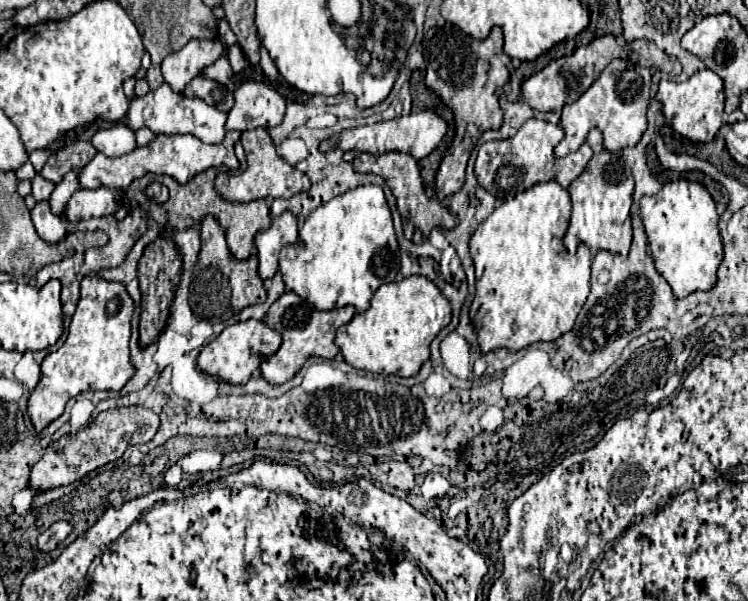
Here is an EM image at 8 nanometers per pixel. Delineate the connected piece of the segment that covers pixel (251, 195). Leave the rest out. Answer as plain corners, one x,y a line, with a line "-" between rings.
252,129
252,131
244,131
242,133
242,145
246,149
246,161
248,167
246,171
238,173
236,177
228,175
228,173
218,173
216,177
216,191
220,197
224,197
226,201
254,201
254,199
266,199
266,197
292,197
298,191
306,191
310,189
310,181
306,173
300,173
298,169
294,169
292,165
288,165
278,153
276,153
276,145
272,141
272,137
268,135
266,129

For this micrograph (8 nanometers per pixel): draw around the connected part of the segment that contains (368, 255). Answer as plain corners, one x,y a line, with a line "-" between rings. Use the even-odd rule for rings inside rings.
362,185
334,197
312,211
300,227
300,241
280,251
280,271
286,289
298,293
320,311
354,305
358,313
370,307
370,299
384,283
392,283
400,269
400,245
396,241
392,213
378,185

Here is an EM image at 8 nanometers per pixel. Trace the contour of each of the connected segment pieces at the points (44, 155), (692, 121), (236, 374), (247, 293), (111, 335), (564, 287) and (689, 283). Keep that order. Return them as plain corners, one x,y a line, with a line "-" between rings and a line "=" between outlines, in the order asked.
38,149
38,151
32,151
32,153
30,153
30,159
28,159
28,161
34,165
36,171
40,171
40,169
44,167
44,161
46,161
52,153
56,153
56,151
52,151
52,149
=
700,69
688,81
682,83
660,81
656,97
664,105
664,117
670,117
672,127
690,141
712,141
718,129
722,127
724,83
716,73
712,73
712,69
=
248,319
236,325
226,327
214,341
206,343
198,355
198,369
210,375
220,375
228,383
246,383
252,373
260,367
264,357
272,357
282,345
280,333
276,333
272,327
268,327
264,321
=
212,215
204,217
202,249
190,283
190,307
194,315
208,323
222,323
228,321
232,315
240,313
244,307
264,303
264,301
266,301
266,289
258,275
258,259
250,257
248,261
238,261
236,257
232,257
220,223
=
88,275
82,279
80,293
76,313
68,327
68,339
56,353
44,357
42,377
28,401
28,415
36,431
42,431
58,419
70,397
88,389
120,391
136,371
128,347
134,301
124,289
124,283
104,281
100,275
=
542,181
504,201
496,211
478,225
470,239
470,257
476,267
476,297
470,307
470,319
478,335
482,353
498,347
518,351
536,341
554,341
572,329
590,293
592,255
583,243
576,253
568,253
562,239
570,221
570,195
556,181
=
686,179
668,181
660,193
640,199
640,217
646,227
656,269
672,287
674,297
682,299
694,291
710,291
716,283
724,249
718,228
720,216
706,187

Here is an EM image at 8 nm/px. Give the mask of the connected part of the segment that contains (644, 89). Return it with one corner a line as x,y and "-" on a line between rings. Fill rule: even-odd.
612,59
592,87
574,103
564,105
560,125
564,129
564,139
556,145
554,153
558,157
576,151
592,127
598,127
604,135
604,147
608,151
620,151
624,147
634,147
648,127
646,109
650,101
650,69
630,63
628,59

